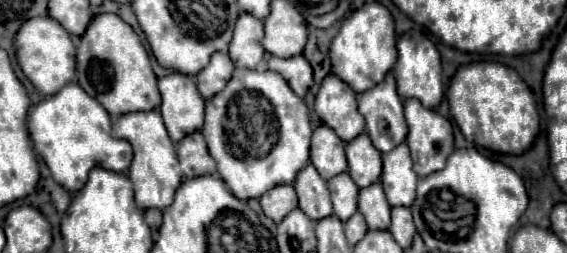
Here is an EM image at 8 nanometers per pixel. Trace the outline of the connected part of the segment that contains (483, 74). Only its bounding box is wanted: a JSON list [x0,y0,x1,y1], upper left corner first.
[448,61,540,155]

